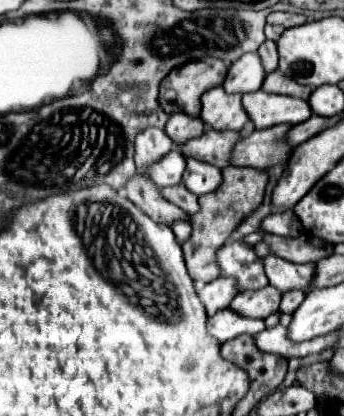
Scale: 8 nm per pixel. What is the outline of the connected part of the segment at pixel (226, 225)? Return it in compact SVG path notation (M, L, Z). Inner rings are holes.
M227 166L221 170L221 174L223 174L221 188L217 188L209 194L203 194L199 198L199 206L201 206L199 212L189 216L189 224L193 228L191 238L181 244L189 276L193 278L195 284L207 284L207 282L219 278L219 268L217 268L217 260L215 260L217 248L221 248L221 244L225 244L225 240L239 226L239 222L261 204L263 194L265 194L267 174L263 170Z

